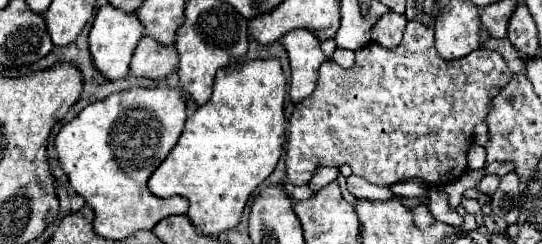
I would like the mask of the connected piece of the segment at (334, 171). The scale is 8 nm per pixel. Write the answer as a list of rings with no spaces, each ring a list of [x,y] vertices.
[[[320,166],[320,168],[314,170],[312,180],[308,182],[308,186],[310,186],[310,190],[316,190],[316,188],[320,188],[322,184],[328,184],[328,180],[338,178],[338,174],[340,174],[338,168],[326,168],[326,166]]]

